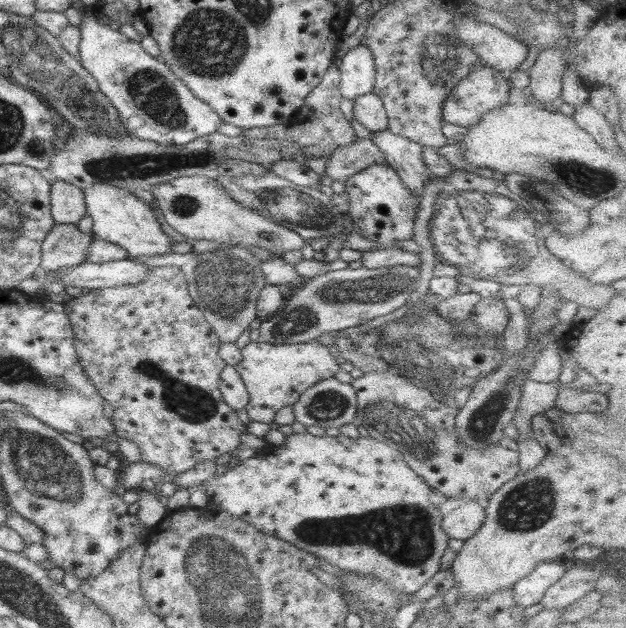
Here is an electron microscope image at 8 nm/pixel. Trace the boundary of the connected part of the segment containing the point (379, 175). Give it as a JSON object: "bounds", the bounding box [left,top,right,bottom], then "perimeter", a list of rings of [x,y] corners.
{"bounds":[344,165,420,249],"perimeter":[[[372,165],[359,171],[344,183],[350,216],[362,236],[376,242],[378,249],[399,248],[400,240],[414,236],[414,225],[420,202],[406,189],[401,177],[388,165]]]}

